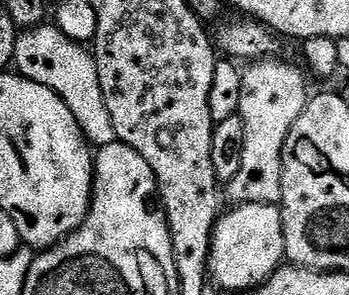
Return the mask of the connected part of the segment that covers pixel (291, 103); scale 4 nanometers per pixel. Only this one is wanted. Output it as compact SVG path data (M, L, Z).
M277 59L253 61L242 72L240 112L242 127L246 127L246 147L242 147L242 167L238 175L227 182L226 197L236 205L262 203L275 205L282 191L282 147L294 119L302 115L310 96L305 74Z

